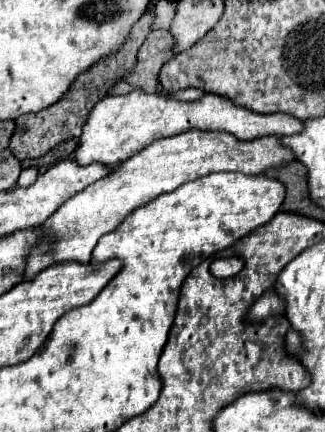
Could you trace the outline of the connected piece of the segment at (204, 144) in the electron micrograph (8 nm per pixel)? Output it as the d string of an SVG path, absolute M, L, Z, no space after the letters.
M189 130L173 138L157 140L145 150L133 154L129 160L117 166L117 170L99 182L91 184L83 192L69 198L41 228L43 238L41 244L31 250L27 260L25 278L37 276L41 270L55 262L77 260L87 264L91 260L91 252L97 240L115 230L133 210L149 204L157 196L179 188L189 180L197 180L201 176L213 172L243 172L243 174L263 174L269 168L281 168L291 164L295 158L281 146L281 138L265 136L257 140L237 140L227 132L203 132Z

